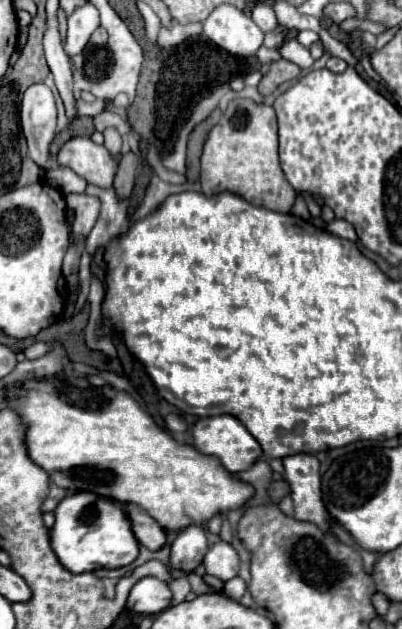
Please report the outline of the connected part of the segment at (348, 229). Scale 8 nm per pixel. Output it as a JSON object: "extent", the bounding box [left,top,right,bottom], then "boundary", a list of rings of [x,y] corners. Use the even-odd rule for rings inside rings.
{"extent":[327,219,357,241],"boundary":[[[335,219],[335,221],[331,221],[331,223],[327,225],[327,231],[331,231],[331,233],[337,235],[337,237],[349,239],[349,241],[355,241],[355,239],[357,239],[357,233],[355,233],[353,225],[349,225],[349,223],[343,221],[343,219]]]}

